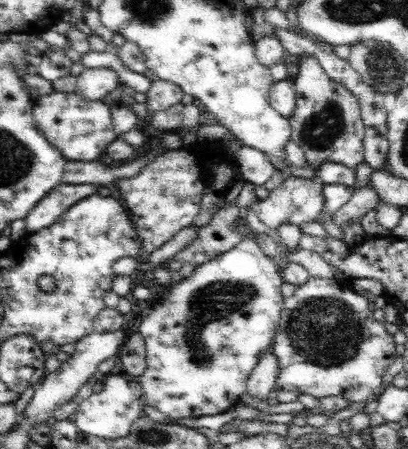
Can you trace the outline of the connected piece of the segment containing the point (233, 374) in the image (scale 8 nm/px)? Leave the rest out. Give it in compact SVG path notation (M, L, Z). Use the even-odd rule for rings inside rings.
M248 238L234 246L232 250L219 254L216 258L204 262L201 266L196 267L189 278L184 278L179 284L176 284L168 291L168 294L150 310L145 318L138 324L137 334L144 339L146 345L145 369L138 375L138 382L142 386L142 392L146 404L153 406L170 418L170 421L178 418L200 418L203 416L219 414L227 411L230 407L241 402L242 395L247 392L247 380L262 359L265 353L273 346L277 326L281 320L281 312L285 297L282 293L282 286L285 284L283 272L277 266L277 259L264 255L264 252L258 247L258 243Z

